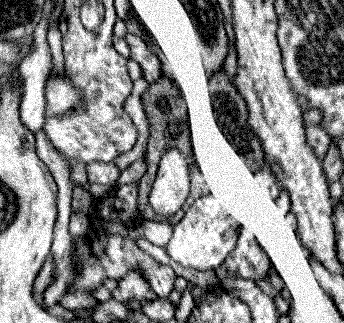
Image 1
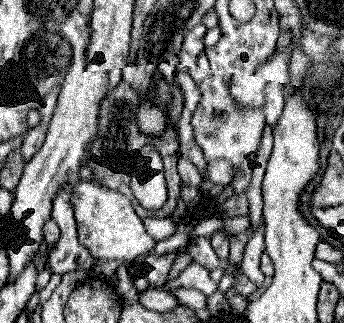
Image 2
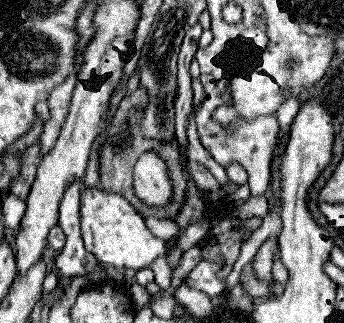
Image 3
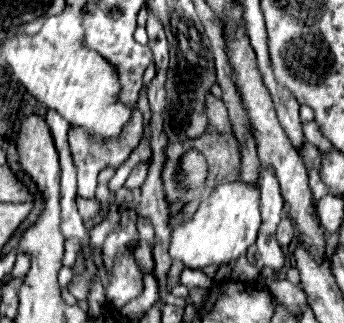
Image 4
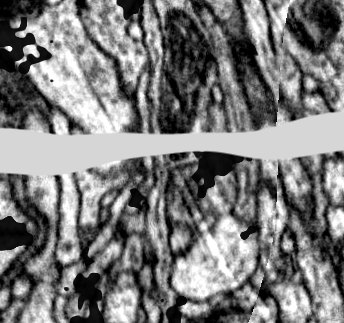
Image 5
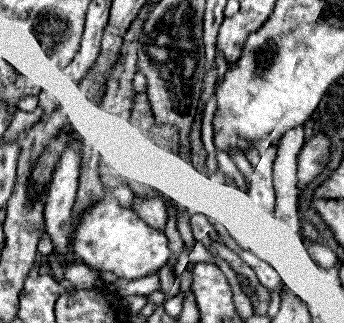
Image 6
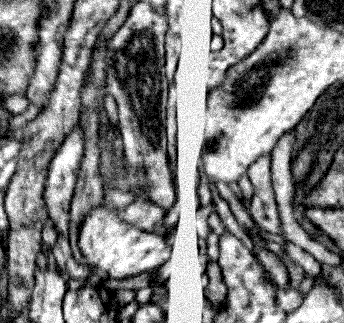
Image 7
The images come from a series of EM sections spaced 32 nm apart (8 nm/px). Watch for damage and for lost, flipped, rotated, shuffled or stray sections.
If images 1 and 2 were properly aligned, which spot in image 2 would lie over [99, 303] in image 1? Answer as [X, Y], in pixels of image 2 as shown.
[226, 294]

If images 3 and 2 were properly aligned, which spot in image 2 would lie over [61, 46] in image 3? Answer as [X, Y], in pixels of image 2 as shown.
[73, 46]

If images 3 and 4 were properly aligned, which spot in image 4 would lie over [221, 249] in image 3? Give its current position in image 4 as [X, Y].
[118, 251]

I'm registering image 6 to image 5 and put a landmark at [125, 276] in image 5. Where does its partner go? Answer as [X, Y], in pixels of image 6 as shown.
[206, 269]

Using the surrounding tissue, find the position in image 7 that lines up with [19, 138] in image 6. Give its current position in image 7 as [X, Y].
[16, 137]

